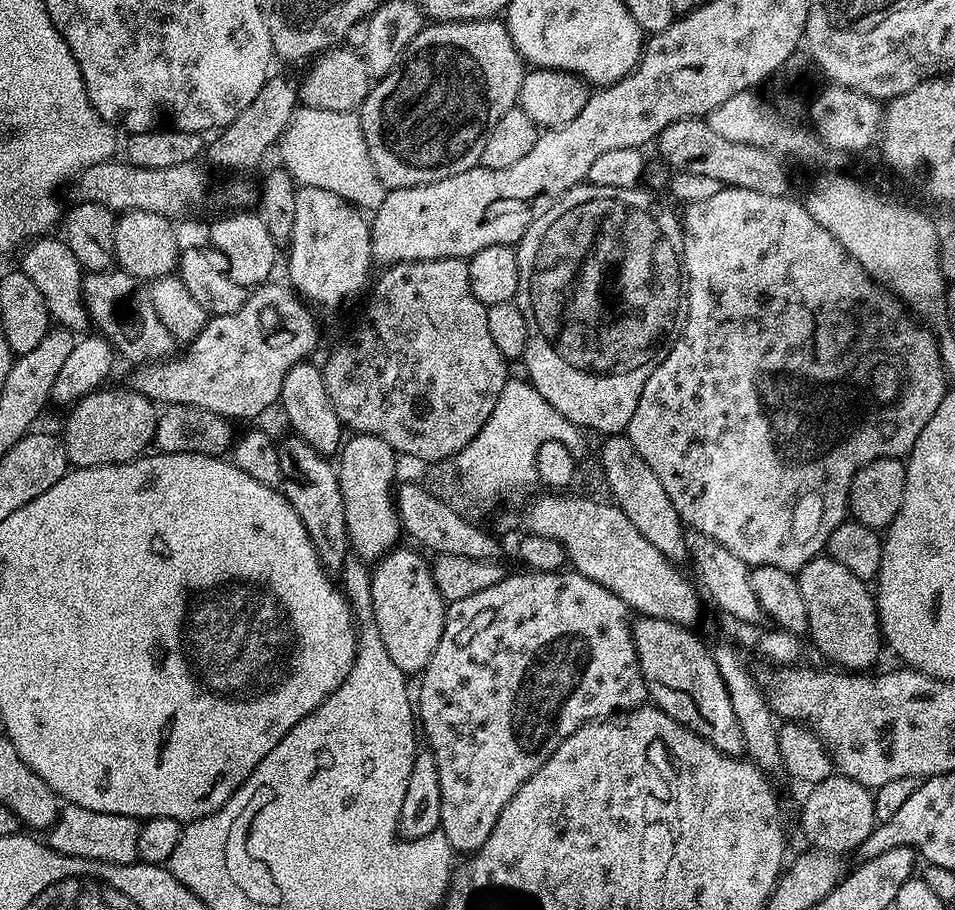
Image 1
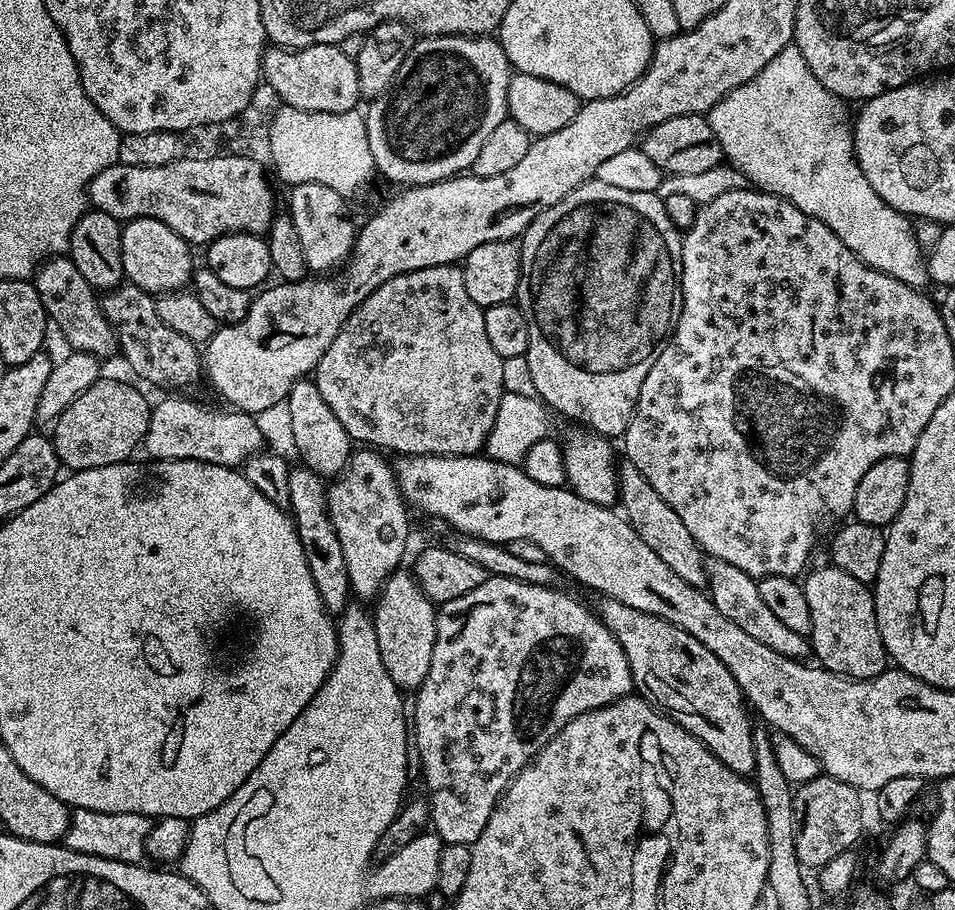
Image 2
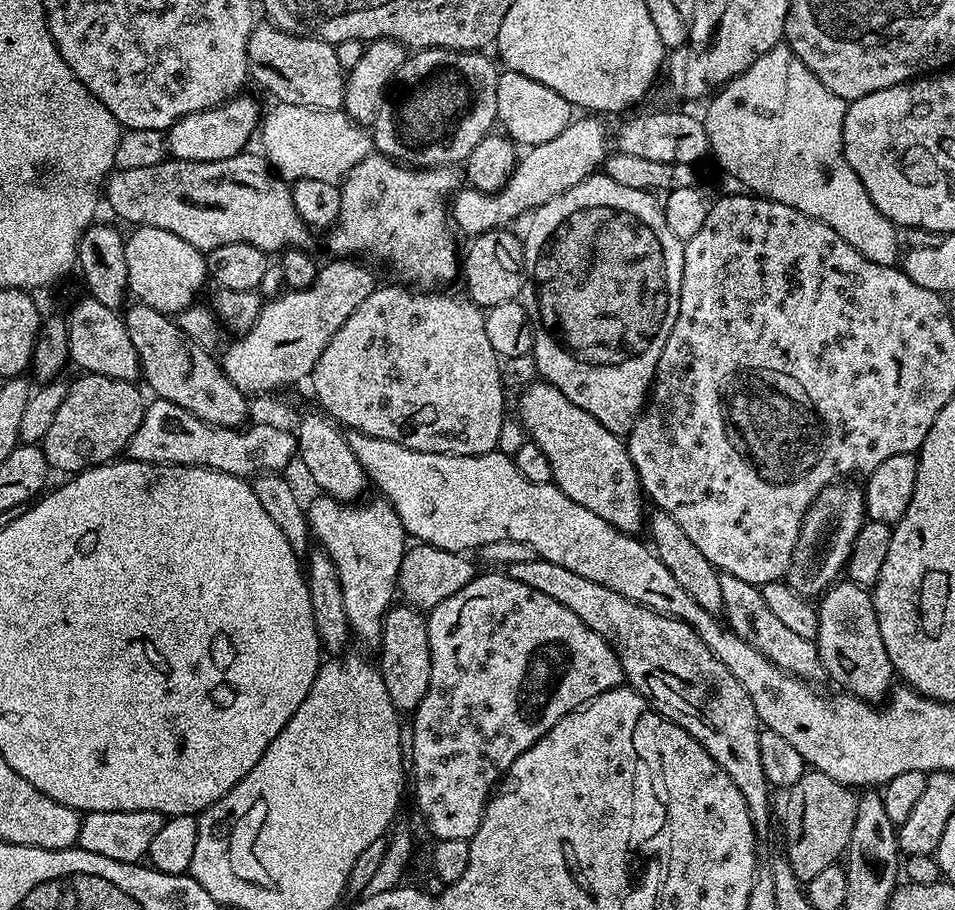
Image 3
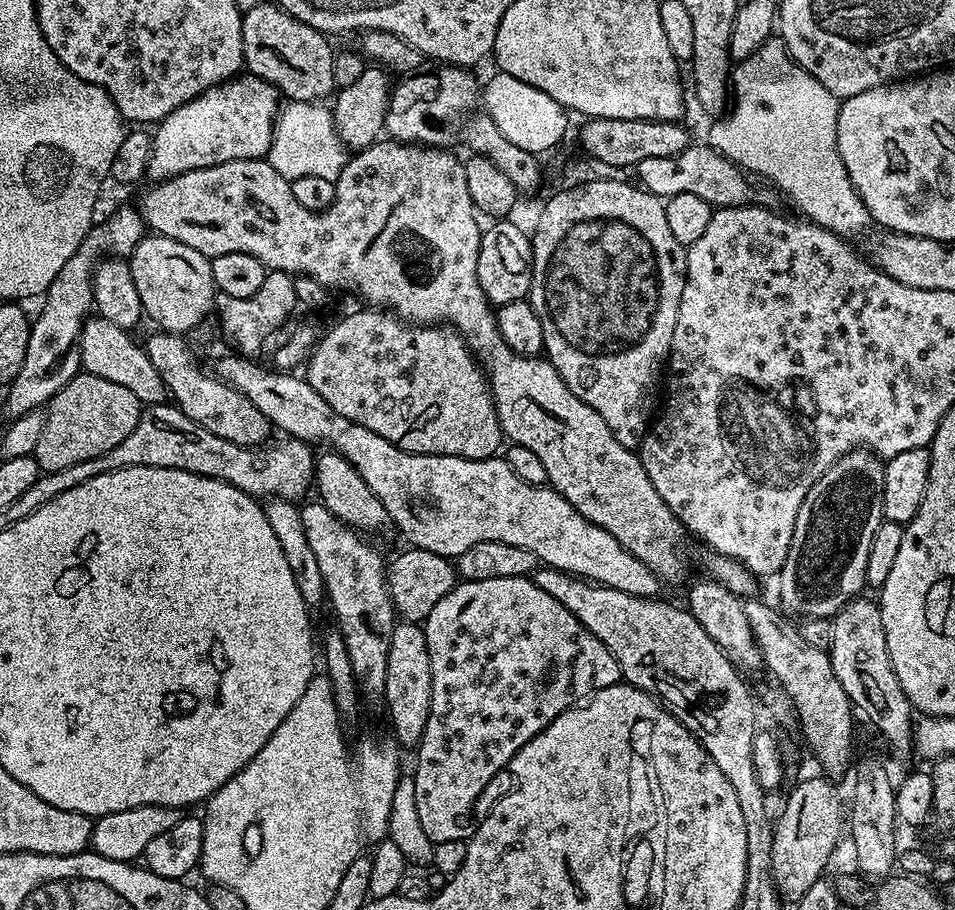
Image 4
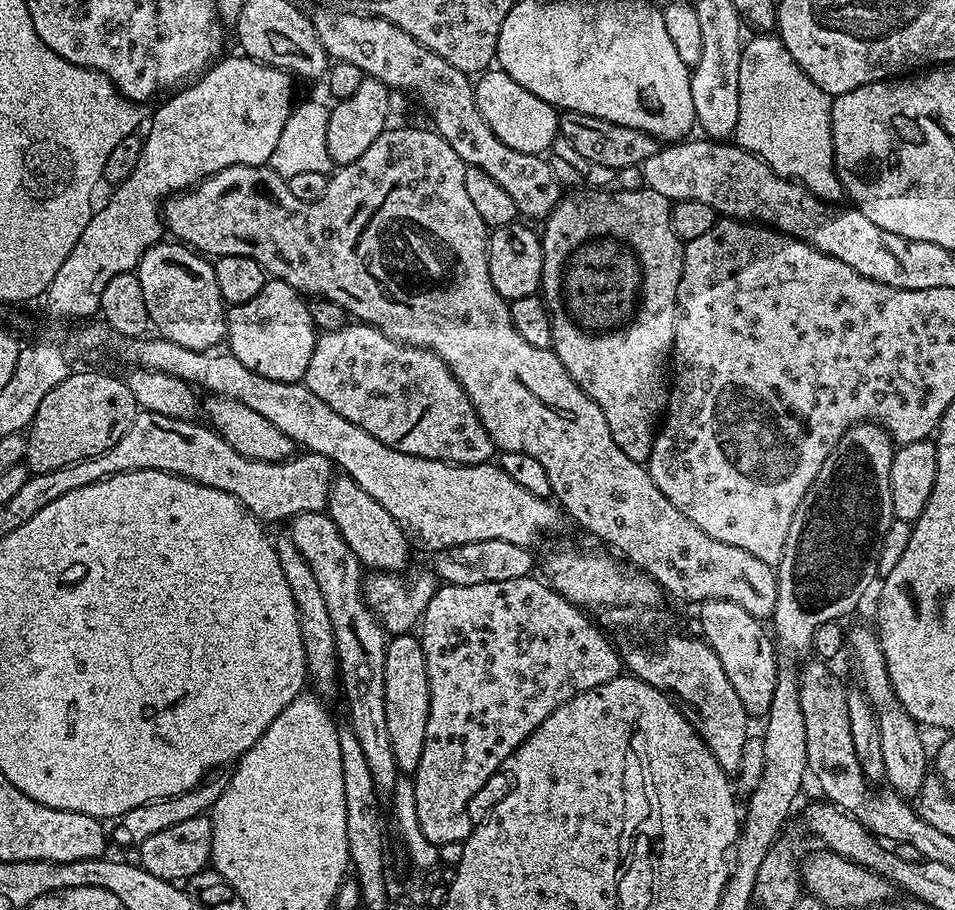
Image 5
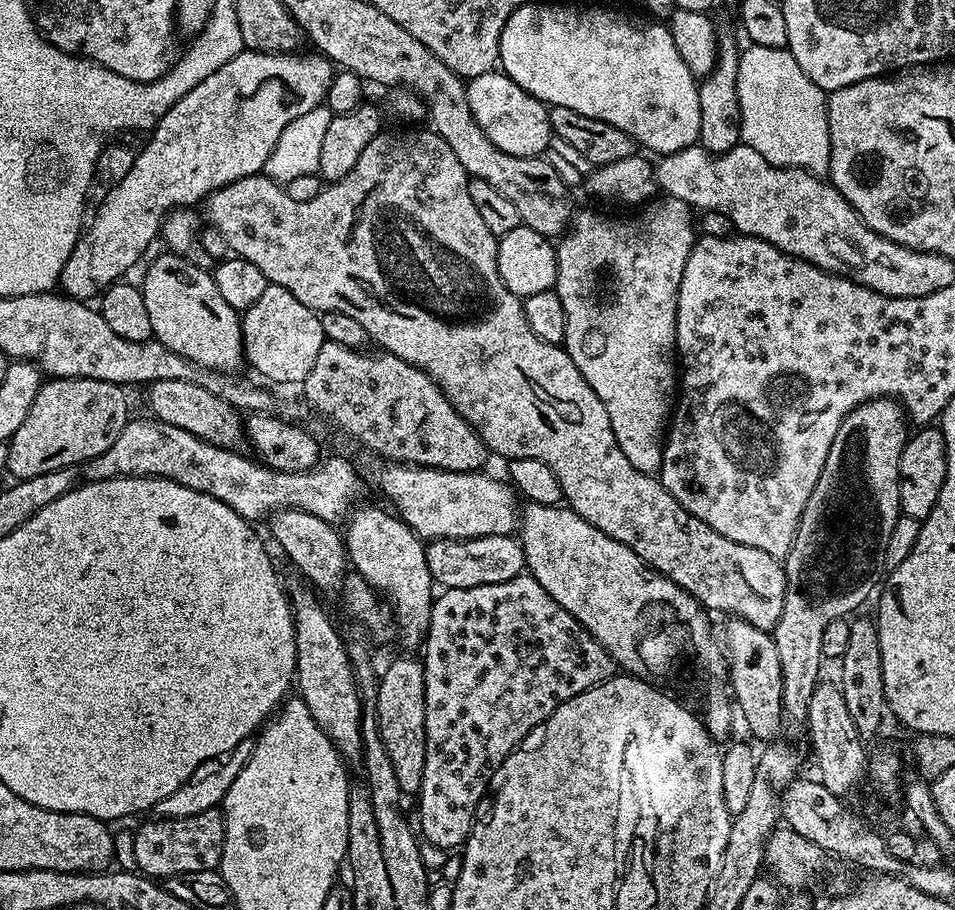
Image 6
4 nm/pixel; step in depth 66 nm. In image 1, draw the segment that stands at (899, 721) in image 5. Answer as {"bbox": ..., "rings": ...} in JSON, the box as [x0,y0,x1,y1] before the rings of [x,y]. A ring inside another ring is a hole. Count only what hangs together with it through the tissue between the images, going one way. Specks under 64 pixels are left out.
{"bbox":[795,554,882,674],"rings":[[[825,554],[806,562],[806,566],[795,573],[795,578],[798,590],[802,590],[802,599],[806,601],[807,635],[812,636],[817,650],[841,669],[856,674],[871,669],[868,667],[879,658],[882,649],[873,589]]]}

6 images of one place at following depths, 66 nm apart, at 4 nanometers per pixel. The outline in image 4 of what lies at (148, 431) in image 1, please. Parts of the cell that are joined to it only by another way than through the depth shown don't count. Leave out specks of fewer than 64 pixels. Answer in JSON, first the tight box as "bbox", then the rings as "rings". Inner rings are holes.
{"bbox":[34,371,141,473],"rings":[[[81,371],[46,405],[42,434],[34,453],[41,473],[66,470],[78,462],[93,460],[114,450],[114,446],[138,426],[141,411],[141,402],[130,390]]]}

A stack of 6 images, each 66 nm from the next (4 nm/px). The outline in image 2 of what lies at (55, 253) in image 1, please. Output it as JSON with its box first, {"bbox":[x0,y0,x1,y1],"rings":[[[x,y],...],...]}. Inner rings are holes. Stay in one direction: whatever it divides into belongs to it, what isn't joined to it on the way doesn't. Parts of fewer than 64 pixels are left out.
{"bbox":[34,254,118,358],"rings":[[[61,254],[45,260],[34,274],[34,283],[43,308],[55,327],[57,324],[71,351],[90,353],[97,358],[105,358],[104,356],[115,353],[118,346],[116,336],[101,310],[101,299],[86,278],[79,273],[71,257]]]}

